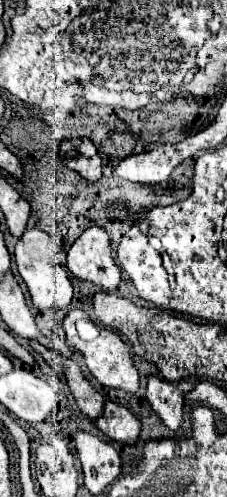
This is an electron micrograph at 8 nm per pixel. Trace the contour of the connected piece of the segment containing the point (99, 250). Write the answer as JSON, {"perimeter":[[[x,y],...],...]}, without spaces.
{"perimeter":[[[100,226],[88,228],[68,250],[68,270],[84,282],[92,282],[102,290],[116,290],[120,284],[120,268],[112,258],[110,238]]]}

